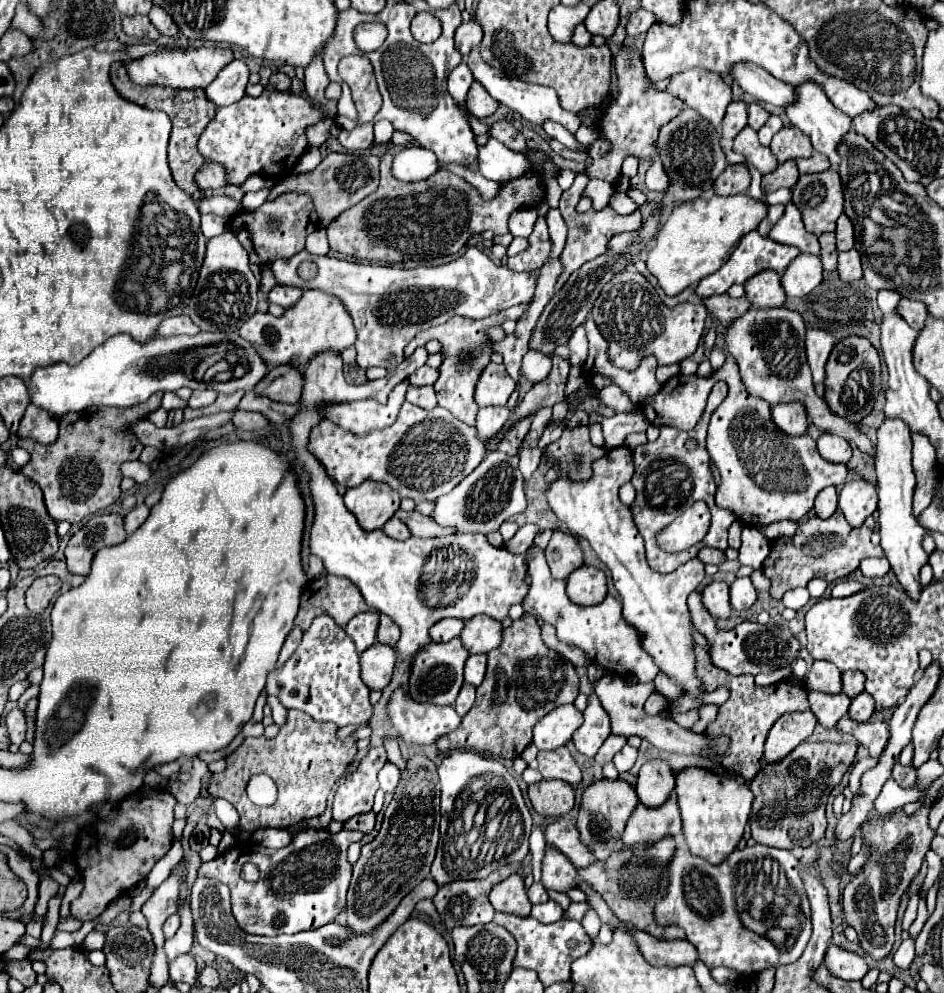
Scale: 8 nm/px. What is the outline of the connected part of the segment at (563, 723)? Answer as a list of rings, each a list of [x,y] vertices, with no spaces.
[[[563,704],[551,710],[545,718],[541,718],[533,728],[533,744],[539,750],[557,750],[565,746],[573,732],[583,724],[583,714],[575,708],[575,704]]]

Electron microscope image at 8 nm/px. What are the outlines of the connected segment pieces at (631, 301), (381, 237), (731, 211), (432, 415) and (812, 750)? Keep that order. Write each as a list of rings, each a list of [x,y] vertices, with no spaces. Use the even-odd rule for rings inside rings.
[[[625,270],[603,286],[591,316],[603,338],[609,342],[607,356],[611,364],[617,368],[635,370],[643,356],[655,356],[659,364],[679,364],[681,360],[689,358],[703,336],[707,310],[703,304],[693,302],[683,302],[669,308],[639,272]]]
[[[385,152],[381,156],[381,184],[379,188],[363,198],[359,204],[353,208],[341,212],[337,220],[333,220],[327,226],[327,238],[329,246],[333,252],[349,254],[359,260],[369,260],[369,262],[407,262],[407,260],[431,260],[437,256],[447,256],[447,254],[457,254],[467,240],[473,234],[481,234],[485,230],[491,230],[495,234],[507,234],[507,218],[513,210],[519,208],[533,208],[541,198],[545,198],[545,182],[537,172],[527,172],[525,176],[505,182],[501,192],[493,200],[481,198],[481,194],[463,178],[447,172],[447,170],[437,170],[431,178],[423,182],[401,182],[393,176],[393,154]]]
[[[715,194],[709,200],[699,198],[699,200],[681,204],[679,208],[675,208],[669,214],[665,224],[661,226],[661,230],[657,234],[657,240],[655,240],[655,246],[647,256],[647,268],[653,272],[653,276],[657,276],[659,284],[665,290],[667,296],[675,296],[681,290],[685,290],[687,286],[695,286],[695,284],[699,284],[701,278],[713,274],[731,256],[731,252],[737,248],[739,240],[747,232],[757,230],[759,222],[767,216],[767,208],[769,206],[765,202],[755,200],[747,194],[735,194],[735,196],[717,196]]]
[[[411,402],[403,404],[393,426],[369,436],[353,436],[325,420],[313,428],[307,448],[325,464],[327,474],[335,482],[351,488],[371,478],[387,482],[401,498],[413,498],[415,502],[437,500],[437,496],[451,492],[487,454],[487,446],[475,428],[463,424],[445,408],[423,410]]]
[[[803,742],[799,744],[789,756],[785,756],[781,762],[767,764],[753,780],[751,780],[751,792],[755,794],[753,800],[753,812],[751,812],[751,836],[757,844],[773,846],[773,848],[807,848],[817,844],[825,834],[825,804],[829,798],[829,792],[837,782],[841,782],[843,774],[849,770],[849,766],[855,760],[857,742],[847,744],[835,744],[835,742]]]

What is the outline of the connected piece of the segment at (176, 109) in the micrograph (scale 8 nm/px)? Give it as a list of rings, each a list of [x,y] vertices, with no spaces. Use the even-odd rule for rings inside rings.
[[[115,62],[111,66],[111,82],[123,98],[127,98],[135,104],[143,104],[145,108],[159,108],[171,118],[173,128],[171,128],[171,138],[169,138],[169,168],[171,168],[171,174],[173,174],[173,180],[177,182],[177,186],[187,194],[195,194],[199,190],[195,184],[195,174],[205,164],[205,158],[197,150],[197,140],[199,140],[203,128],[207,126],[207,122],[215,116],[217,106],[207,98],[205,90],[173,90],[167,86],[133,84],[129,80],[125,68],[119,62]]]

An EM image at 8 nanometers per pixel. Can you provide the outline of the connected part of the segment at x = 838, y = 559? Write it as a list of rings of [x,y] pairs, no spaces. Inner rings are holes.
[[[835,512],[835,516],[821,520],[821,518],[809,518],[807,522],[799,524],[795,536],[787,538],[781,536],[771,544],[771,554],[763,562],[763,574],[771,580],[771,596],[781,598],[783,592],[797,588],[797,586],[807,586],[811,578],[823,578],[827,582],[837,580],[847,576],[849,572],[859,568],[859,562],[869,556],[883,558],[881,554],[875,554],[875,546],[871,544],[871,532],[873,532],[873,518],[867,518],[863,526],[851,528],[843,512]]]

